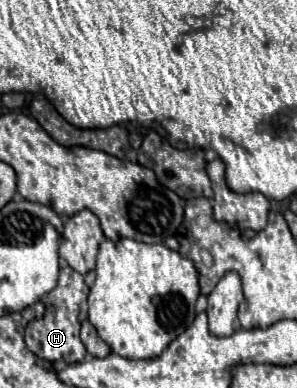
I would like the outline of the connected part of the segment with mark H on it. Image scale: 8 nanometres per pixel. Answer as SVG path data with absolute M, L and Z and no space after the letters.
M70 267L60 269L60 279L54 291L50 291L42 301L46 305L46 313L42 319L34 319L28 323L24 339L32 353L46 361L64 361L68 365L80 363L86 357L86 347L80 341L80 323L88 317L88 287L84 277Z

